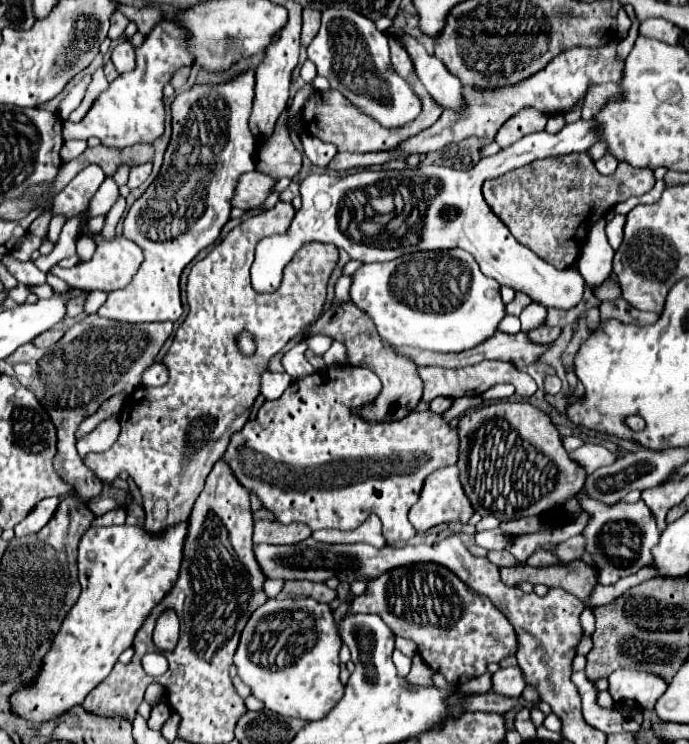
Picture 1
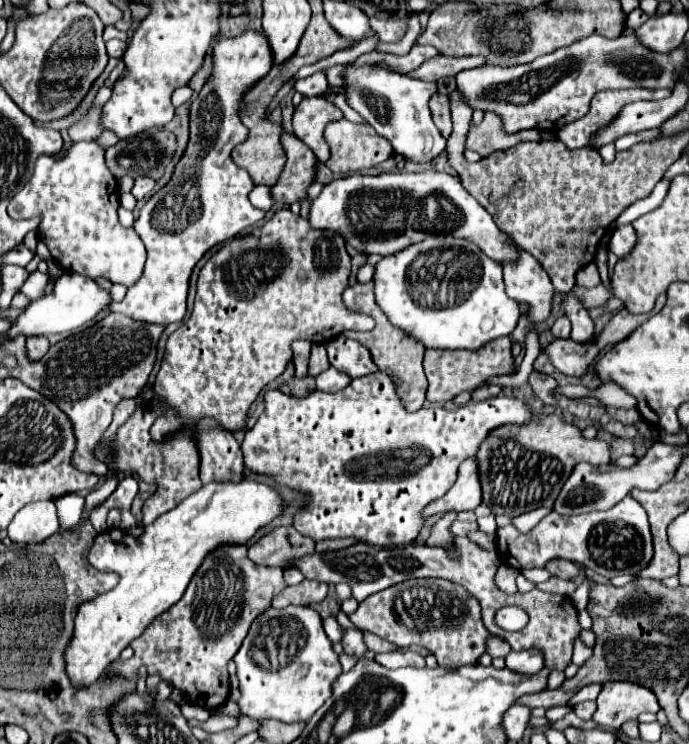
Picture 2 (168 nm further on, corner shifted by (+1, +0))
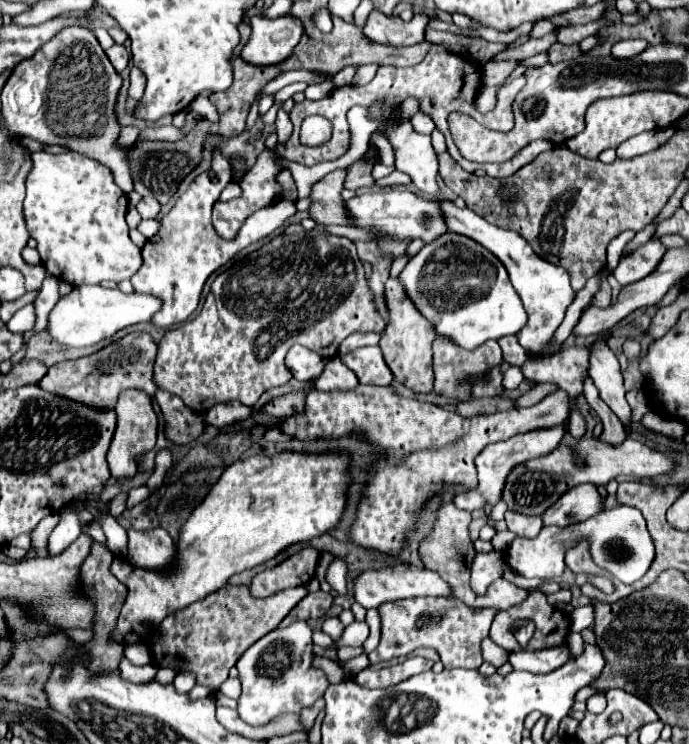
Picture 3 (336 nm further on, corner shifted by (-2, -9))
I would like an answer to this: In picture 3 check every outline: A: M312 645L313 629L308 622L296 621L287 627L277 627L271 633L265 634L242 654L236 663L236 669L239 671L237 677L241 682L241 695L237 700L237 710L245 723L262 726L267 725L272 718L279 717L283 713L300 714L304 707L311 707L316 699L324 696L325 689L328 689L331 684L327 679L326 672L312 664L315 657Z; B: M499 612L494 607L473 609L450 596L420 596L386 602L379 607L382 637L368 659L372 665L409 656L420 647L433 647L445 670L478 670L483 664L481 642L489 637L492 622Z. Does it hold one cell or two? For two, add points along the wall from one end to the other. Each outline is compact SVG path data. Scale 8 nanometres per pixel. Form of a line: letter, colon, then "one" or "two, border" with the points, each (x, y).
A: one
B: one

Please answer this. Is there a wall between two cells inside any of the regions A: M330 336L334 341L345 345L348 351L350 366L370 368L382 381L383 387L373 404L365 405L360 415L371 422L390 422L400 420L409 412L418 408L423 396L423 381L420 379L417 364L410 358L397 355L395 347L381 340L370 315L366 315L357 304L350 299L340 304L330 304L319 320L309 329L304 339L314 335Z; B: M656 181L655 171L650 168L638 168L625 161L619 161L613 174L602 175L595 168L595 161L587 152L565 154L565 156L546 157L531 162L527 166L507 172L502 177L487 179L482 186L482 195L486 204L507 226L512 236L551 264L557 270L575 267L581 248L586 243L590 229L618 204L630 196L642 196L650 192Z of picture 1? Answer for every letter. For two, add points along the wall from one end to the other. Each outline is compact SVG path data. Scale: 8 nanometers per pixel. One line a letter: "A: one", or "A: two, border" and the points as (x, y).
A: one
B: one

